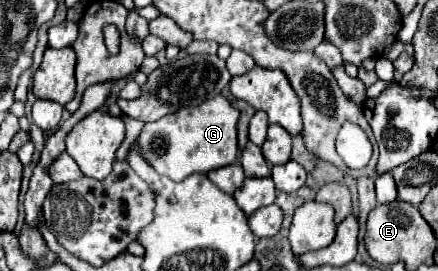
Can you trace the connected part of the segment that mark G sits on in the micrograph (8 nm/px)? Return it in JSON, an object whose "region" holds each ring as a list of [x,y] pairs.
{"region":[[[225,96],[211,98],[199,106],[179,108],[161,120],[145,124],[139,134],[139,144],[145,158],[155,166],[155,170],[171,180],[183,180],[193,172],[207,174],[219,166],[227,166],[237,158],[237,120],[239,110],[231,106]]]}

